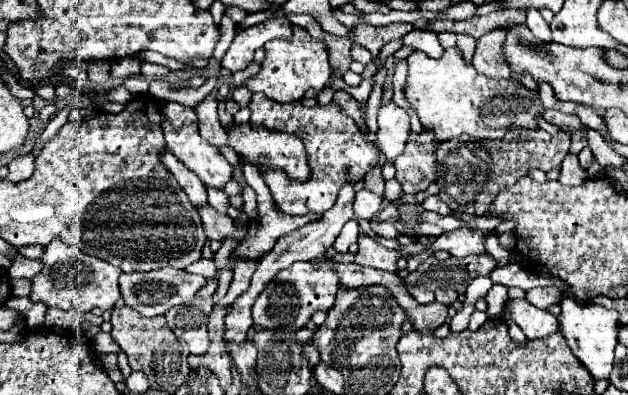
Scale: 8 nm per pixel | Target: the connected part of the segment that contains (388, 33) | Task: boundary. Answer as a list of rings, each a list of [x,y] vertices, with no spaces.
[[[361,19],[351,29],[351,41],[357,43],[357,45],[363,45],[373,55],[371,63],[367,63],[361,77],[371,79],[375,75],[375,71],[377,71],[377,61],[379,61],[379,53],[381,53],[383,45],[393,41],[393,39],[405,37],[409,31],[413,31],[413,25],[407,25],[407,23],[393,23],[393,25],[387,25],[387,27],[373,27],[365,19]]]

